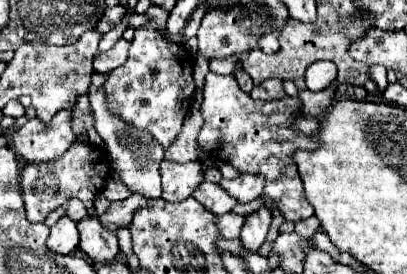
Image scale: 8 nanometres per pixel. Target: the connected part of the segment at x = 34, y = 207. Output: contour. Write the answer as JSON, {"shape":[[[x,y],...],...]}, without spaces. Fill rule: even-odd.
{"shape":[[[72,143],[70,149],[60,159],[52,159],[48,163],[26,165],[22,171],[22,197],[24,197],[28,219],[32,223],[44,221],[48,217],[48,213],[54,211],[56,207],[60,207],[68,197],[82,199],[84,205],[88,207],[90,215],[96,215],[94,199],[104,189],[104,183],[108,179],[108,169],[112,173],[106,149],[90,145],[90,143],[88,145]]]}

